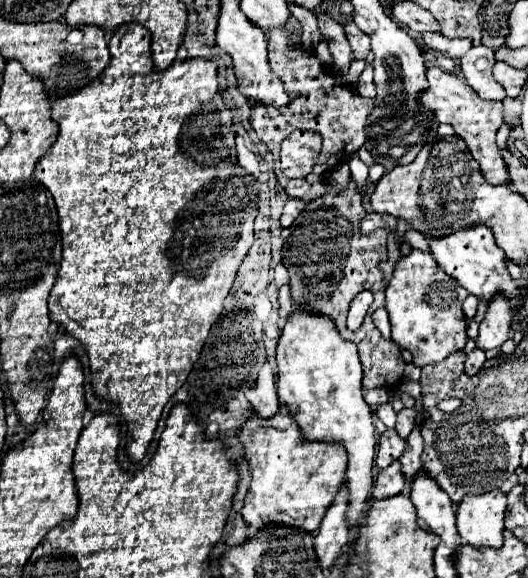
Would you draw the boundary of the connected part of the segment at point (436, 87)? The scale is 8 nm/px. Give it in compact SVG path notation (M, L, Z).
M436 66L426 68L426 80L428 80L428 88L418 94L418 106L430 110L438 122L446 122L446 124L454 126L456 134L460 138L464 138L464 142L468 144L468 150L472 152L474 160L478 160L482 176L488 182L492 182L492 184L510 182L506 164L504 164L504 160L498 152L498 144L496 144L496 130L504 122L502 120L502 102L480 98L478 92L474 92L458 76L442 72Z

